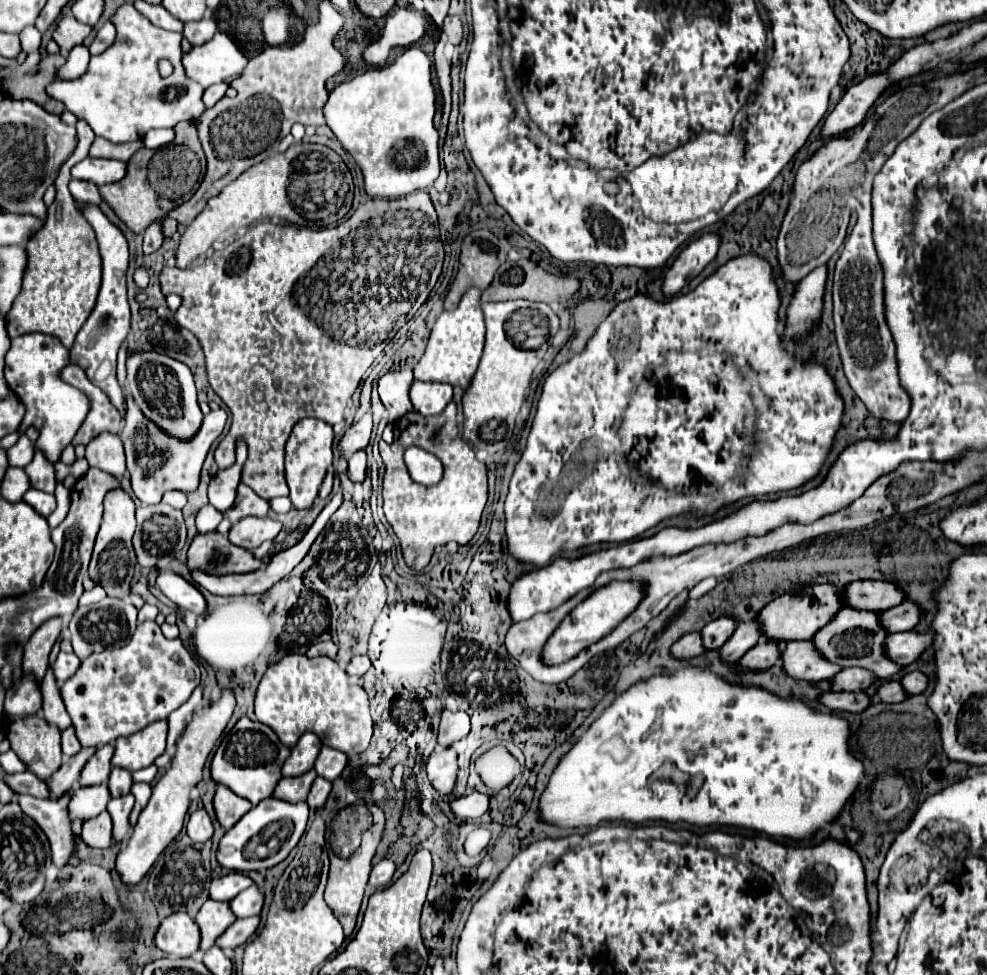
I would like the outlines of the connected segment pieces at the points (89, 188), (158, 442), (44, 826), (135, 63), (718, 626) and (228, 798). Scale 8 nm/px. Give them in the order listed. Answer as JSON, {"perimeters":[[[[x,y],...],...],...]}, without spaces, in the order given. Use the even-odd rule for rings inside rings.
{"perimeters":[[[[72,179],[70,181],[70,193],[76,199],[80,211],[82,211],[84,205],[100,205],[100,201],[102,201],[100,193],[98,193],[98,187],[92,185],[92,183],[88,183],[88,181]]],[[[124,395],[124,407],[126,407],[126,419],[124,427],[120,431],[120,439],[126,449],[126,465],[132,481],[132,493],[136,499],[140,499],[146,505],[160,503],[162,495],[170,489],[178,489],[184,493],[192,493],[198,487],[200,481],[200,469],[206,459],[206,453],[212,445],[212,441],[222,433],[226,425],[226,411],[216,409],[204,415],[204,421],[198,429],[198,433],[190,439],[178,439],[164,429],[160,429],[156,423],[148,421],[140,407],[134,403],[132,395]]],[[[70,793],[60,799],[36,799],[30,795],[18,795],[20,809],[32,817],[38,827],[46,833],[54,865],[58,869],[64,869],[70,855],[74,853],[74,833],[72,833],[72,821],[66,813],[66,803],[70,799]]],[[[132,3],[120,5],[110,21],[116,27],[114,43],[104,53],[90,59],[86,75],[78,81],[50,83],[50,97],[62,101],[66,109],[78,119],[84,119],[98,137],[104,137],[112,143],[138,141],[150,129],[174,127],[180,121],[196,119],[204,111],[204,103],[200,99],[204,87],[198,87],[196,81],[190,81],[184,75],[180,63],[182,33],[152,25],[132,7]],[[160,59],[168,59],[174,65],[172,75],[166,79],[158,75]]],[[[728,615],[718,617],[716,621],[708,623],[708,625],[700,631],[706,649],[720,649],[720,647],[732,637],[736,625],[738,625],[738,623],[736,623],[732,617],[728,617]]],[[[218,785],[216,795],[214,795],[214,811],[218,817],[218,823],[224,829],[230,829],[232,825],[236,825],[236,821],[250,811],[250,801],[238,797],[236,793],[232,793],[230,789],[226,789],[224,785]]]]}

